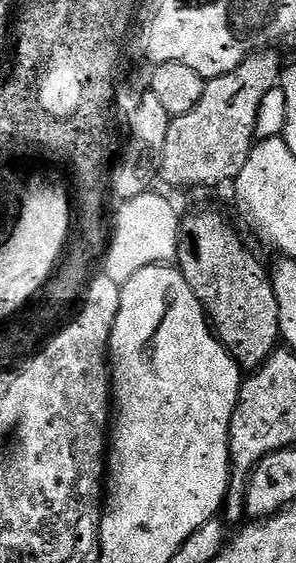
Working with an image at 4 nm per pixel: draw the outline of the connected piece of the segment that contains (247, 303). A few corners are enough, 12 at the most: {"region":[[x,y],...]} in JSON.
{"region":[[225,214],[182,218],[177,268],[243,371],[280,344],[268,266]]}

